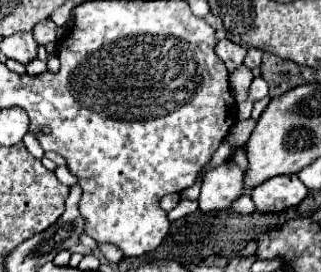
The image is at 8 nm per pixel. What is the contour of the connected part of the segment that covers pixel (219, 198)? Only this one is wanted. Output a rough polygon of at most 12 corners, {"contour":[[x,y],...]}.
{"contour":[[227,160],[205,174],[203,212],[229,210],[243,194],[243,170]]}

